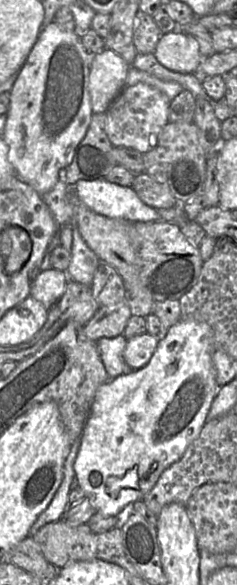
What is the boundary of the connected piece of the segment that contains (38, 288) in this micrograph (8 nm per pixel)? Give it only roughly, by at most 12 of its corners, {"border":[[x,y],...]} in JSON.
{"border":[[40,270],[30,296],[50,308],[69,281],[63,271]]}

